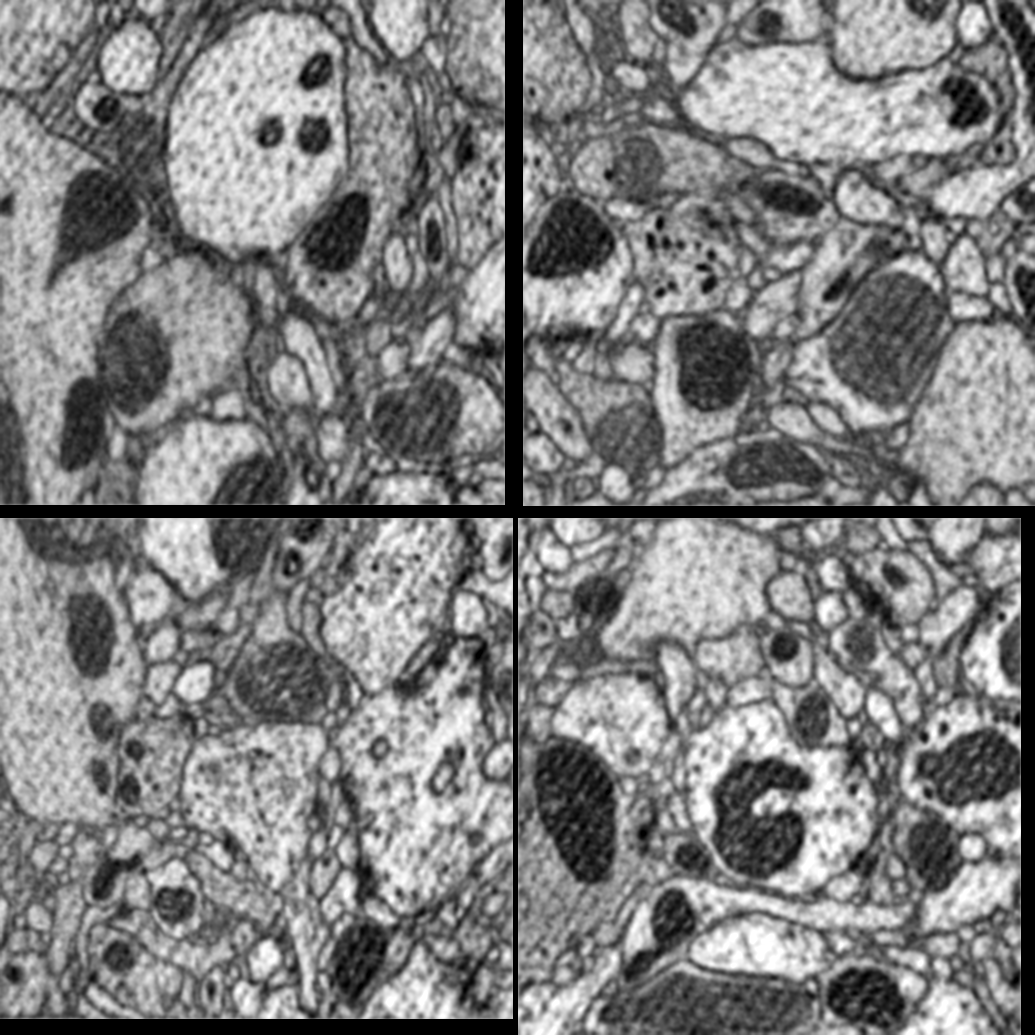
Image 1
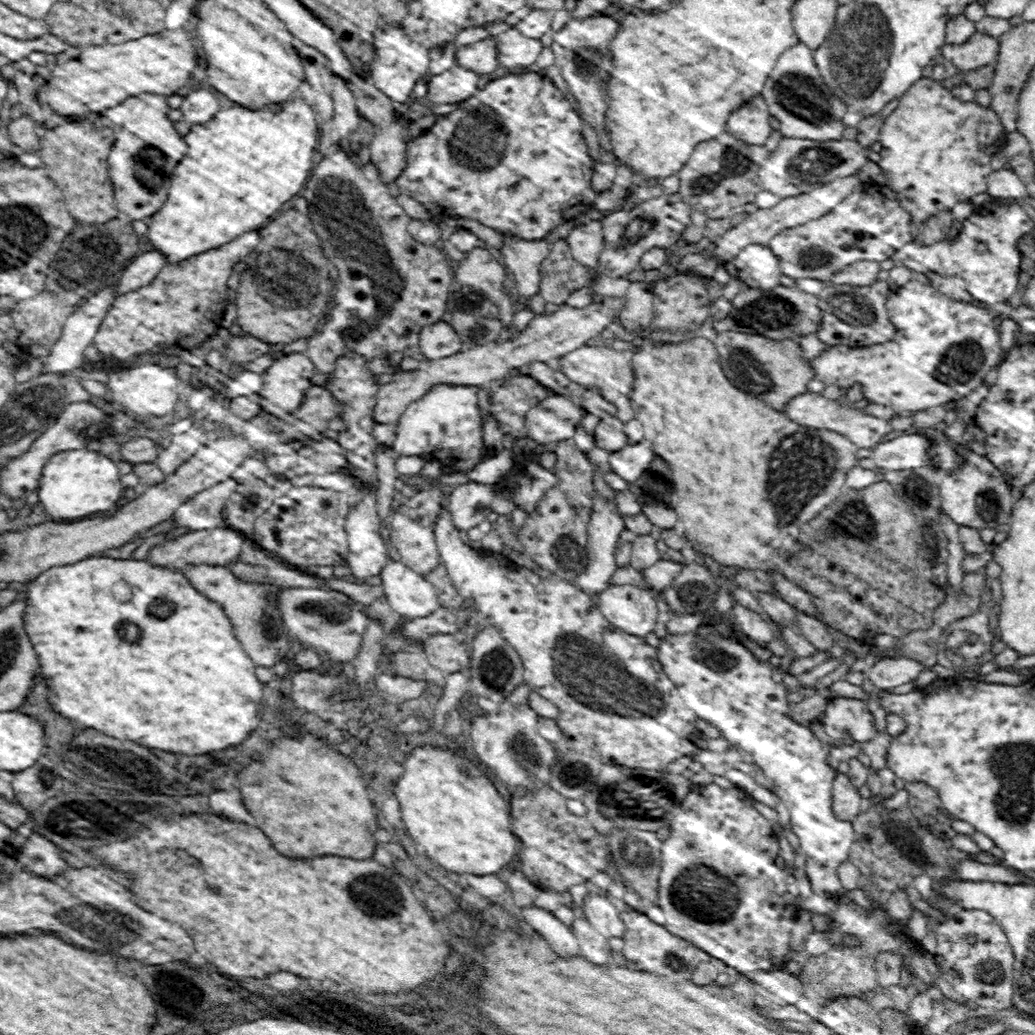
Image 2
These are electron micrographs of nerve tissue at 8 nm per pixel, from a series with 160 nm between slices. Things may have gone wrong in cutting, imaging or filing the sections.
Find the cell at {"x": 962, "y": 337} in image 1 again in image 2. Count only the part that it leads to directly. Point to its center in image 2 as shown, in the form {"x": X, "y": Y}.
{"x": 680, "y": 73}

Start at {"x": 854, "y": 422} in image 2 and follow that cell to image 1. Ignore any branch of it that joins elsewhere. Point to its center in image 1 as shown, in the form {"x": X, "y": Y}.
{"x": 674, "y": 663}

